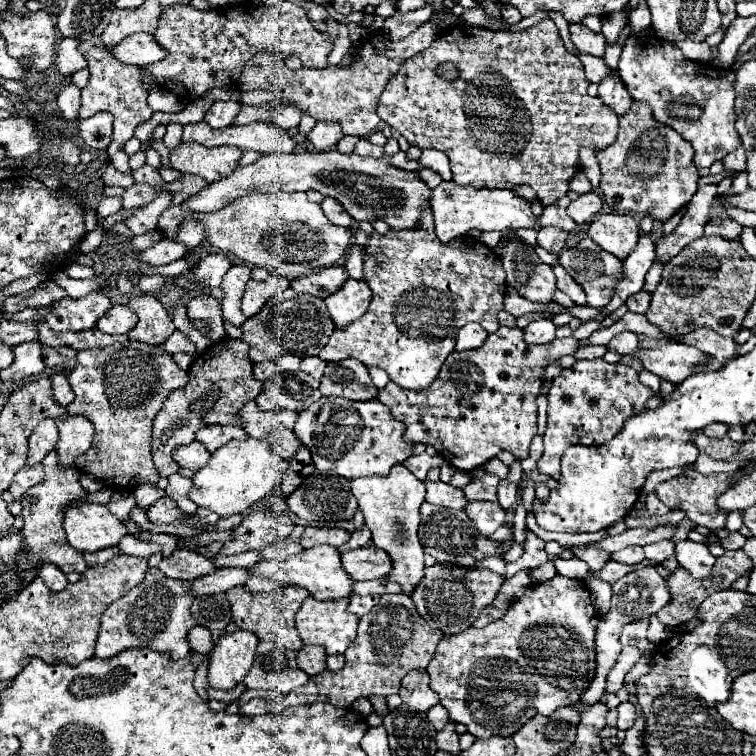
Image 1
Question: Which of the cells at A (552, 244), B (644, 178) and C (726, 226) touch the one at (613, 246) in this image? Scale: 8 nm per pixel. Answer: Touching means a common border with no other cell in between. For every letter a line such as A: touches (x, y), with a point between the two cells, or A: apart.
A: apart
B: touches (626, 213)
C: apart

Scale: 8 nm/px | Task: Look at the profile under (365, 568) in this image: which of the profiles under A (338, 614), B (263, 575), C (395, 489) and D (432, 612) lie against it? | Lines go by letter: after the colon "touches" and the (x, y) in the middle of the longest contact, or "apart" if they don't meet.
A: apart
B: touches (344, 568)
C: touches (388, 557)
D: apart

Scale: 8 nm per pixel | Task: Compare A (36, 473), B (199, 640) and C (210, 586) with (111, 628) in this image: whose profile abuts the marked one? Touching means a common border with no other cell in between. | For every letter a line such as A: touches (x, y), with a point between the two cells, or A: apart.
A: apart
B: touches (188, 640)
C: touches (189, 591)

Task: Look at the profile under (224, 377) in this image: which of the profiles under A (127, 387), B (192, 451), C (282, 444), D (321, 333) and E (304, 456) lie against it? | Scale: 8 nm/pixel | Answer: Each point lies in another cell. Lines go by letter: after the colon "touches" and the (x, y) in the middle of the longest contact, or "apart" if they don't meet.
A: touches (154, 418)
B: touches (174, 448)
C: touches (240, 410)
D: touches (248, 350)
E: apart

